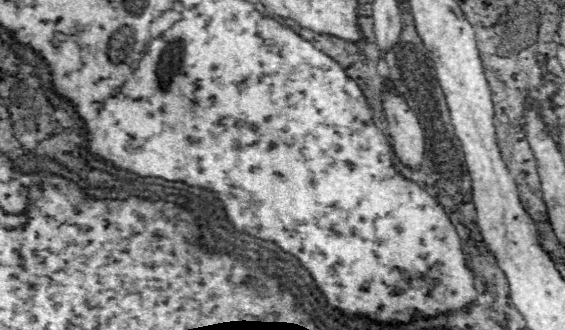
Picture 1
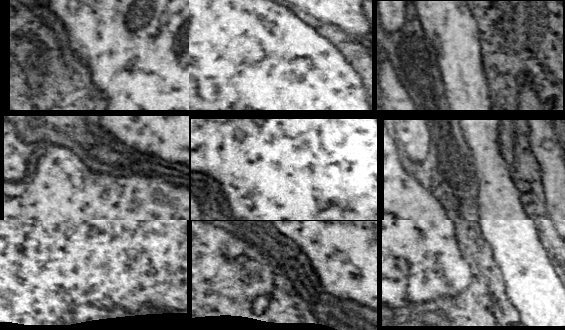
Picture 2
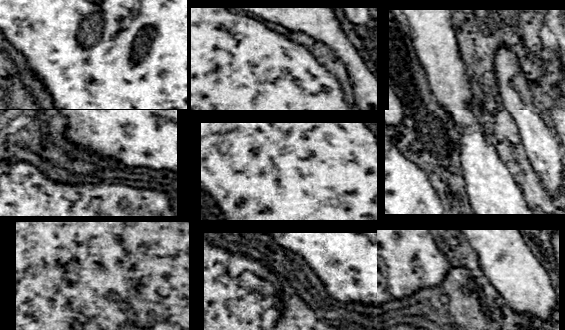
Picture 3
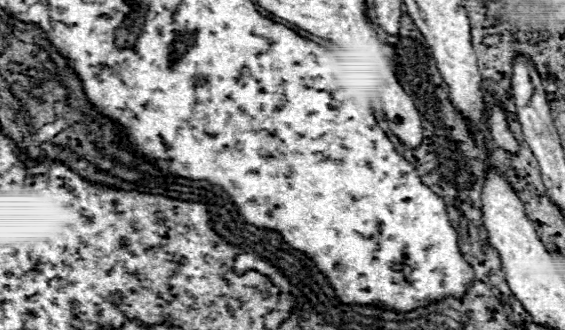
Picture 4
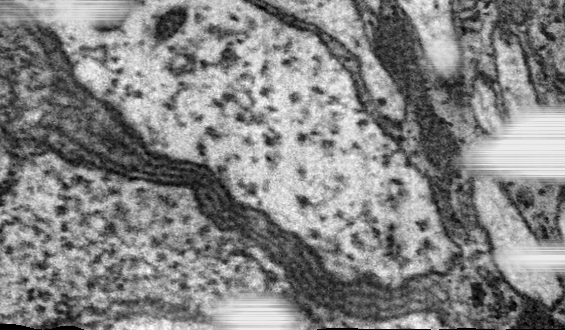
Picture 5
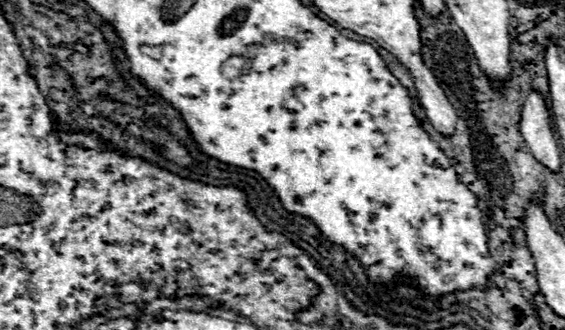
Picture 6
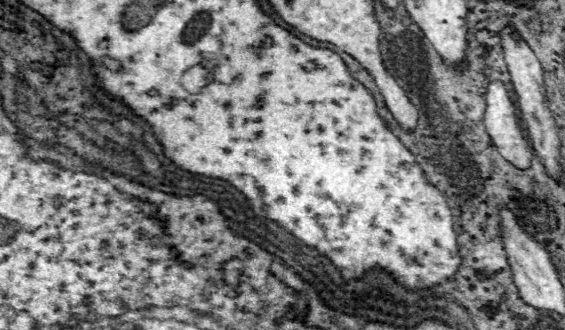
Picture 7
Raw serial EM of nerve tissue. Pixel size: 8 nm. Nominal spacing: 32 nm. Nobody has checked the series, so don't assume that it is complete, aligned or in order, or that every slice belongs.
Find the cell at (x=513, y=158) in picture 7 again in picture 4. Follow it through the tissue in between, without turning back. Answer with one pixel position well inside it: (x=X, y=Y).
(x=500, y=132)

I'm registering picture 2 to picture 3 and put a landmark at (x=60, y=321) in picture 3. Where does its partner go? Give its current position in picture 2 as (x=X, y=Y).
(x=48, y=284)

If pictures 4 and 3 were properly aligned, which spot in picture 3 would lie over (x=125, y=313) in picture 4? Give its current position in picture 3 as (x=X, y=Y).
(x=123, y=310)

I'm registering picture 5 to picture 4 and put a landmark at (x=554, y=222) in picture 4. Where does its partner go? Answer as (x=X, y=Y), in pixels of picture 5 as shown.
(x=539, y=202)

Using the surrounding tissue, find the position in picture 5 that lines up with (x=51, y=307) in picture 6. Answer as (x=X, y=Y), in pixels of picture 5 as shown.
(x=12, y=313)

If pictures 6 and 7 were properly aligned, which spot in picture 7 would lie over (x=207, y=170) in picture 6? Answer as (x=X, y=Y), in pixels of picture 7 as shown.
(x=174, y=183)

